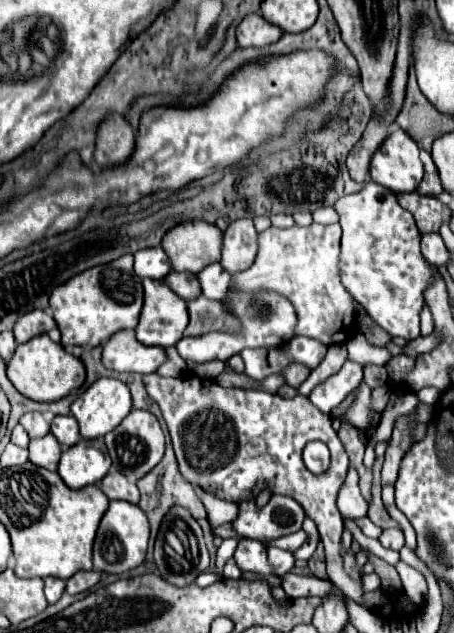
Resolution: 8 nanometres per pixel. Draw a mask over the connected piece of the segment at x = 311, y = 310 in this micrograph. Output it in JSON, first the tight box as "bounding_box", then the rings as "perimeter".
{"bounding_box":[230,224,356,346],"perimeter":[[[310,224],[308,228],[292,226],[288,230],[270,226],[268,230],[260,232],[260,252],[256,262],[244,270],[234,274],[230,292],[242,294],[258,294],[258,292],[278,292],[288,298],[296,310],[298,324],[294,328],[296,336],[308,336],[320,340],[326,346],[342,344],[350,334],[356,332],[356,300],[340,282],[340,226],[338,224]]]}

